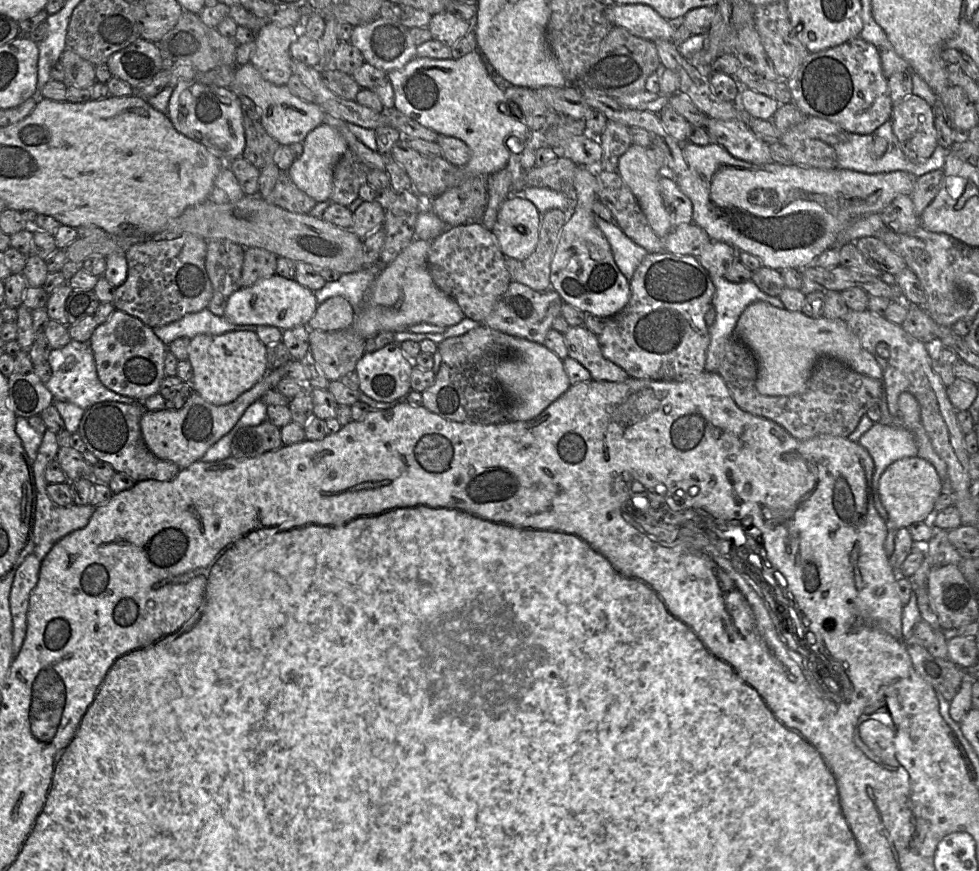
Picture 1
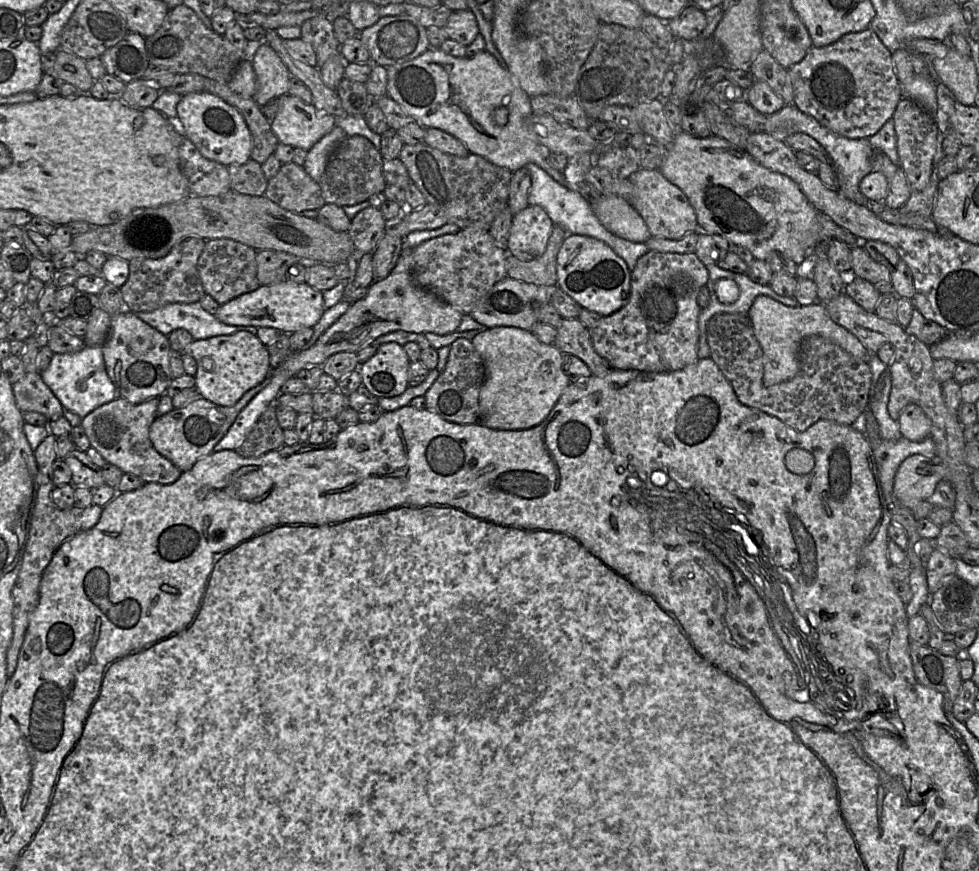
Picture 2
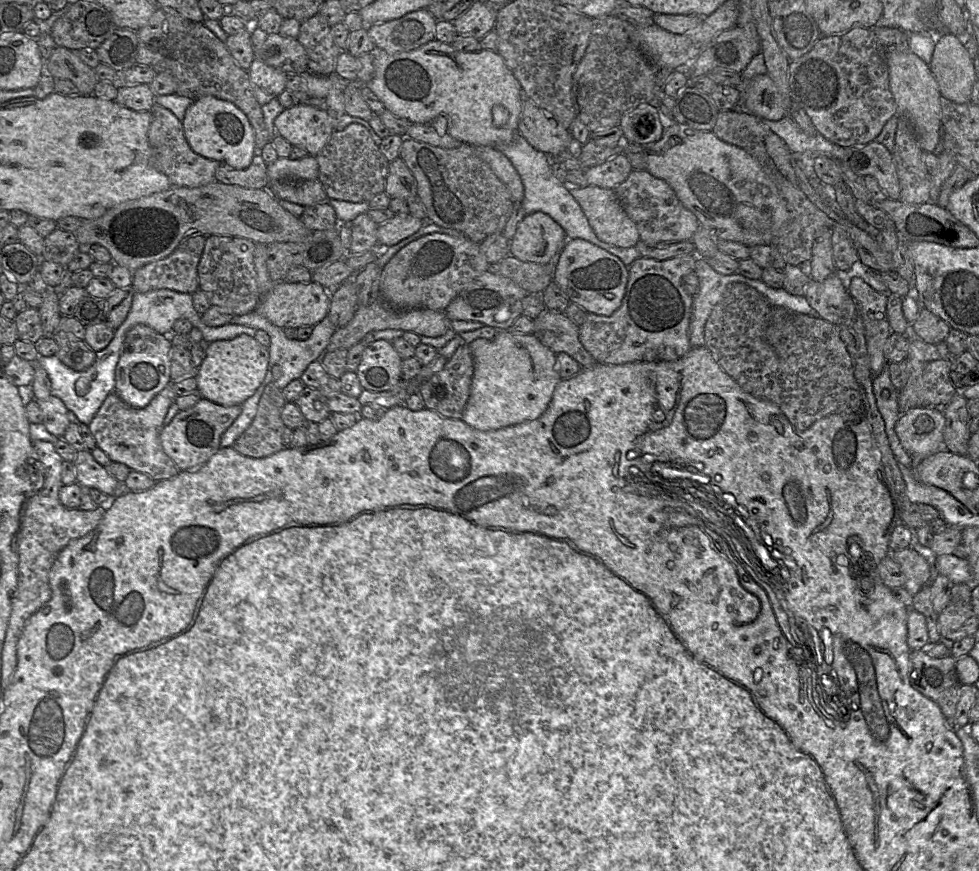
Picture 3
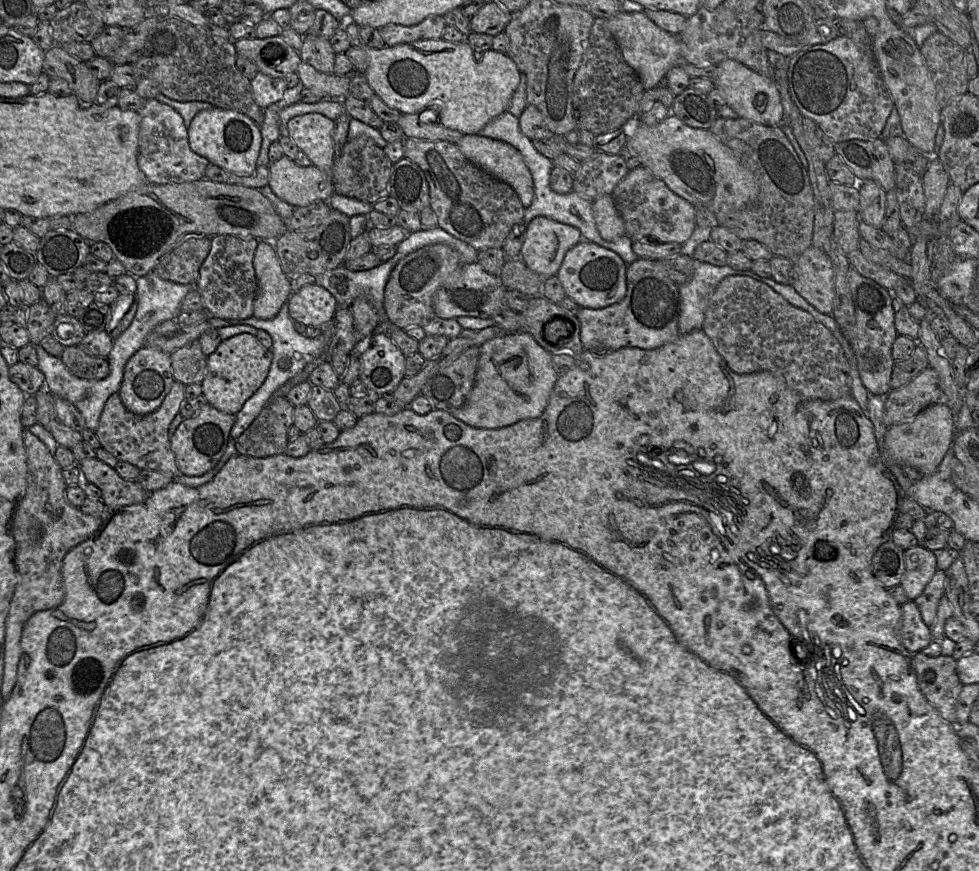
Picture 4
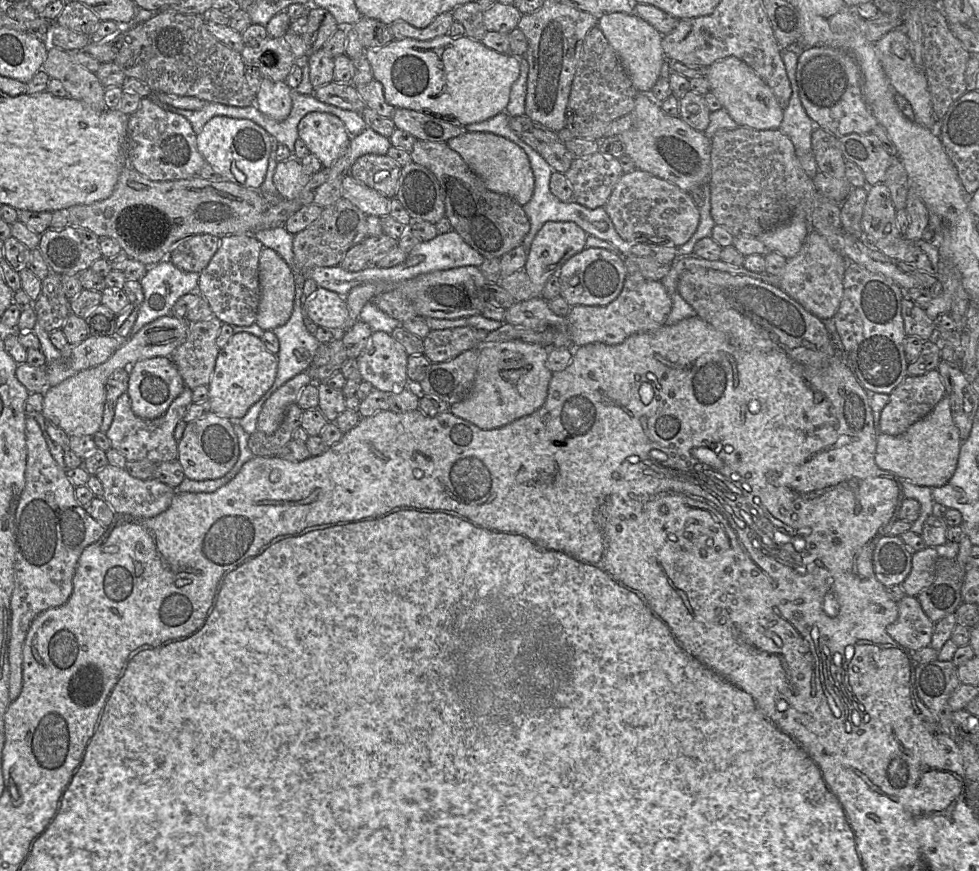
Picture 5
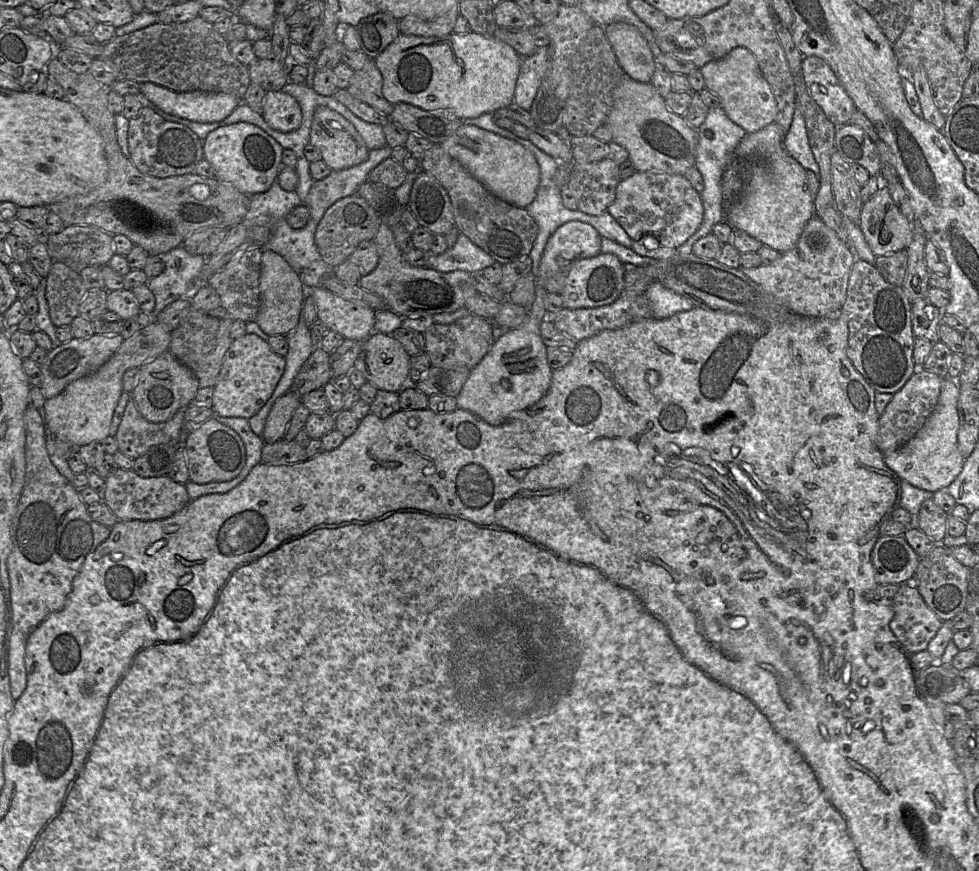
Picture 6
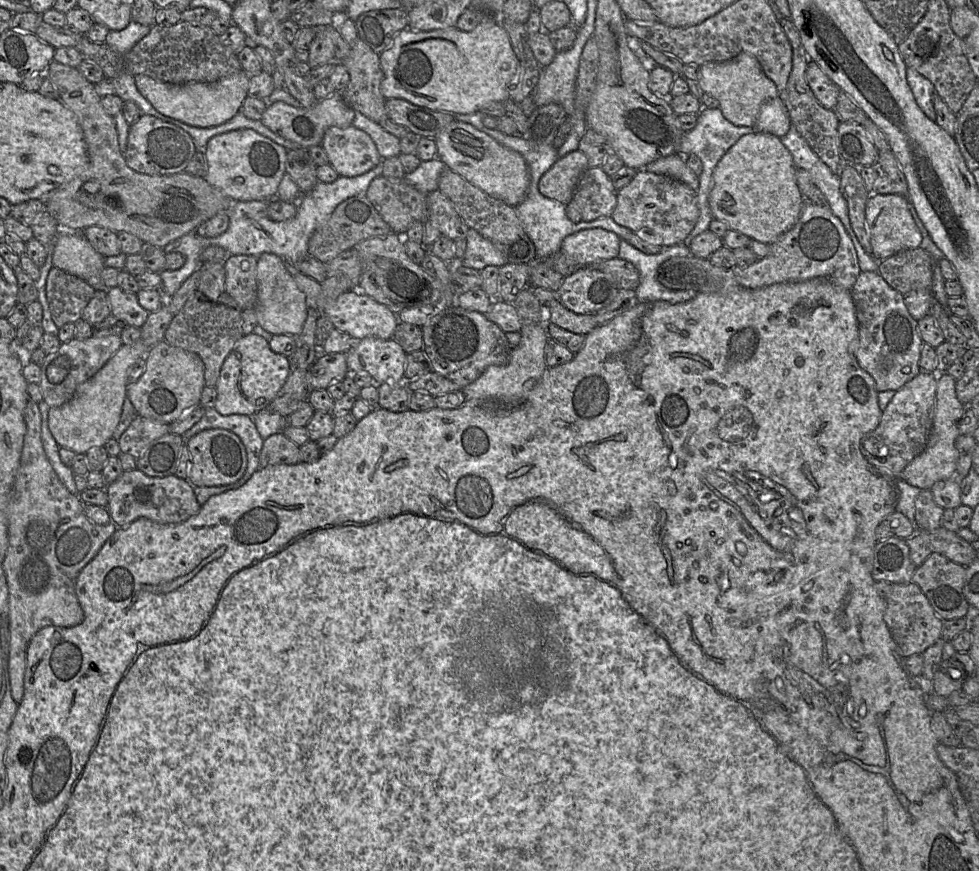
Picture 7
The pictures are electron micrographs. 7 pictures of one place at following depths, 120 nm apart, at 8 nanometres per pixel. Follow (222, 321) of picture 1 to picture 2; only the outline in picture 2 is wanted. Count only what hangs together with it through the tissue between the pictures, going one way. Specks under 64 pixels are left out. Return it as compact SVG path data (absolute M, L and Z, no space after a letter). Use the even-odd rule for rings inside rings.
M199 302L190 304L172 303L151 312L138 312L135 314L166 336L179 328L189 331L194 340L230 335L240 331L257 334L257 327L255 326L224 324L214 315L204 310Z

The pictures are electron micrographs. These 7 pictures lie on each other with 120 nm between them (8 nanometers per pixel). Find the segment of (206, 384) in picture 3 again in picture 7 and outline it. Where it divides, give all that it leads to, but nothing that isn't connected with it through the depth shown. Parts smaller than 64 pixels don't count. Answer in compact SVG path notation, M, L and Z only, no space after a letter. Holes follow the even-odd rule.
M254 332L244 335L236 342L221 368L220 377L215 386L216 411L221 415L255 415L269 406L292 370L291 361L286 356L273 352L265 338Z

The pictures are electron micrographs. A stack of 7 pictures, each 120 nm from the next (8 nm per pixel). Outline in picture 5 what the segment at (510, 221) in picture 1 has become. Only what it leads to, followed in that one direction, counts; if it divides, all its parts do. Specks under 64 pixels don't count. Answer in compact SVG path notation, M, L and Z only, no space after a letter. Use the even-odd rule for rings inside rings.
M546 222L541 229L537 232L531 247L528 252L527 261L524 270L529 275L529 278L534 286L534 295L541 297L542 291L545 287L546 282L551 278L552 275L559 275L561 267L574 255L580 253L586 248L586 239L588 234L574 222Z

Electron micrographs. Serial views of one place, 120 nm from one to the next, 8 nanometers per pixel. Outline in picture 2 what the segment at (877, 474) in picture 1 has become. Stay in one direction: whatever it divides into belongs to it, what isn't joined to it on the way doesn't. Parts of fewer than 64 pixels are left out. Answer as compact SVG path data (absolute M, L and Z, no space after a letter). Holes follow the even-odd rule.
M904 437L897 440L881 440L878 446L872 447L872 453L876 462L880 484L888 506L896 499L893 495L894 478L900 464L911 455L923 455L926 457L936 456L935 443L931 437L926 437L920 441L911 441Z

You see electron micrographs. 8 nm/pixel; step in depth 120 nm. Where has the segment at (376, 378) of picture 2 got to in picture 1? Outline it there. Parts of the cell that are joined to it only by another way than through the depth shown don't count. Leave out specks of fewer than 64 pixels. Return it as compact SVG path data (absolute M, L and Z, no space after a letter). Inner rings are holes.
M396 343L365 353L355 369L359 378L359 391L378 402L404 401L411 391L413 367L413 361Z

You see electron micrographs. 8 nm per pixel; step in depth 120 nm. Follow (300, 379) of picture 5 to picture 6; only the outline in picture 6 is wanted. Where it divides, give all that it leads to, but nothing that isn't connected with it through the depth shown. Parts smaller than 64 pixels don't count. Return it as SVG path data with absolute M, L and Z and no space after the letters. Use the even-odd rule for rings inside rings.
M289 390L275 401L265 421L262 434L265 443L283 438L293 412L301 404L300 399L301 397Z

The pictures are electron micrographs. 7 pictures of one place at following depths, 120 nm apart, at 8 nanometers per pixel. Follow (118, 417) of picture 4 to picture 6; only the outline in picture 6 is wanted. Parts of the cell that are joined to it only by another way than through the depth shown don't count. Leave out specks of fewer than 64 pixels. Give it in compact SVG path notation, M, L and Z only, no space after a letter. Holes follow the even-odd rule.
M130 396L114 436L118 451L134 460L155 445L182 445L185 410L186 408L179 409L165 422L153 423L141 415Z

